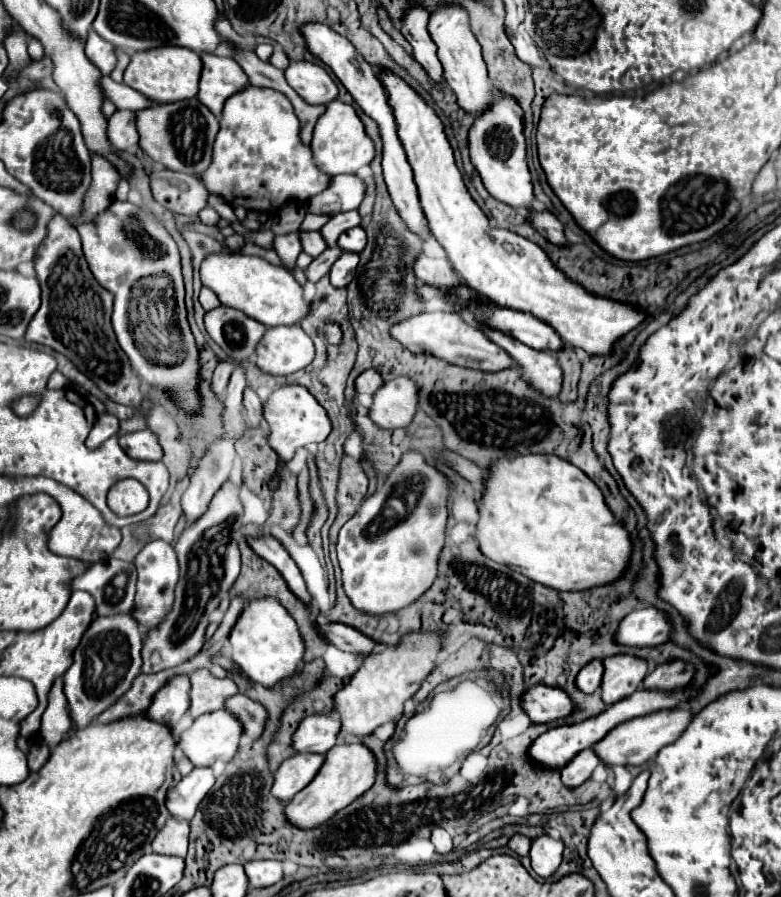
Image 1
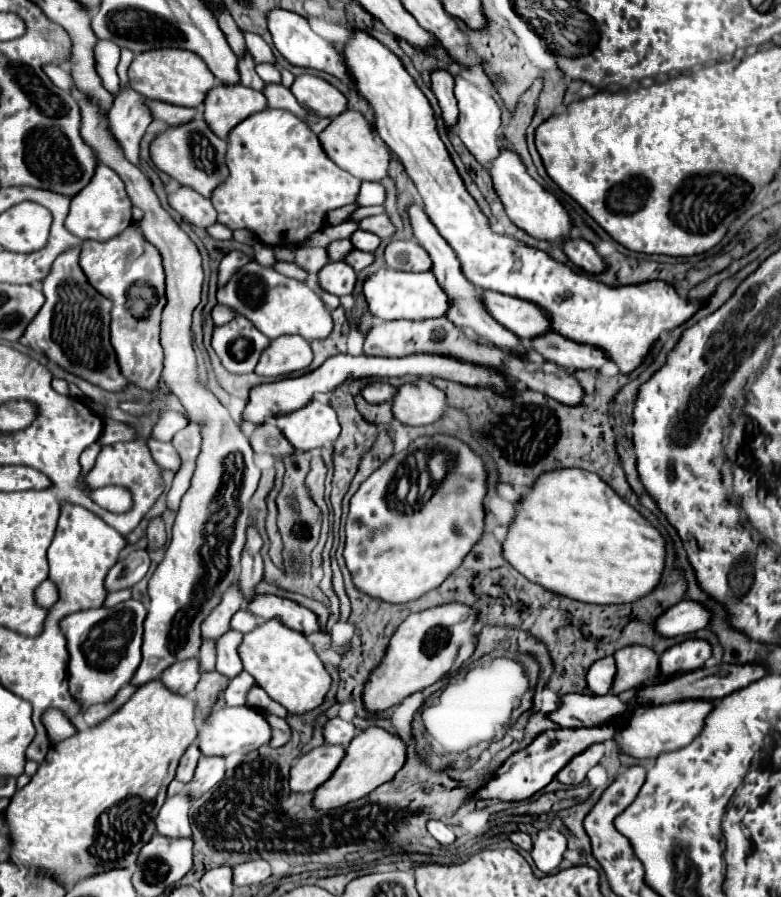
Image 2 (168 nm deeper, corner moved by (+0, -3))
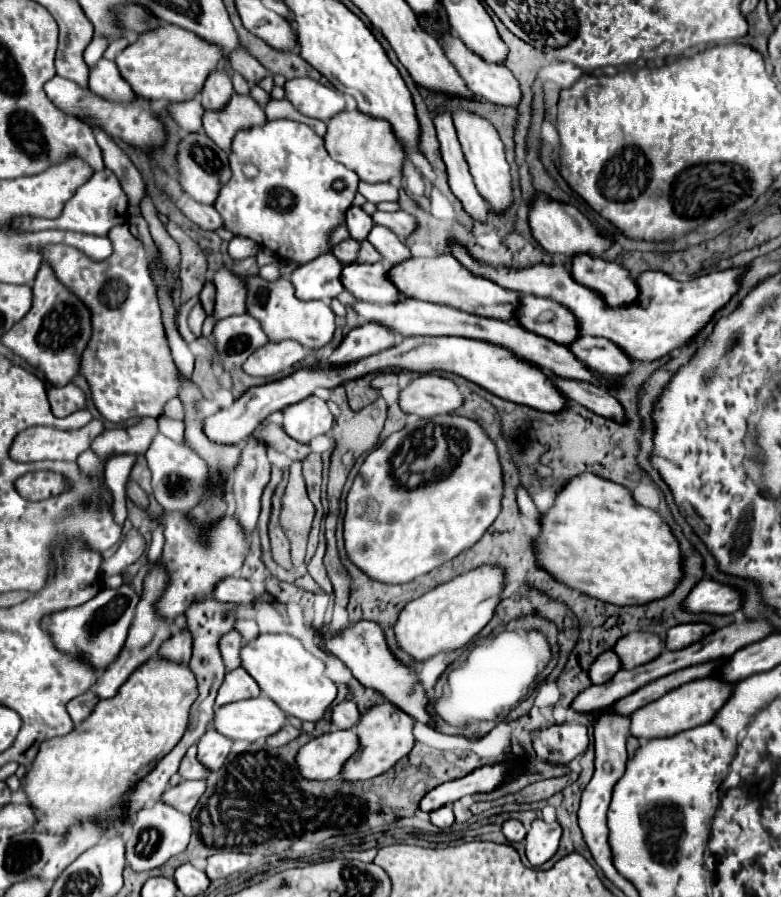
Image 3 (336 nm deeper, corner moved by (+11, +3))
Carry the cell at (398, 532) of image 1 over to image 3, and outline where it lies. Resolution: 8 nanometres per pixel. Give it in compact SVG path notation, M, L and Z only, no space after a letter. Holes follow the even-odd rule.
M458 414L420 418L388 436L364 460L346 498L344 542L348 556L372 580L386 584L410 582L476 544L500 514L502 494L504 478L496 444L476 420ZM414 476L420 476L420 480L410 486Z

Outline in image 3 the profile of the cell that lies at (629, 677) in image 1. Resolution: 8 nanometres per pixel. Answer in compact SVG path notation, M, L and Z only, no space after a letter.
M630 632L616 642L614 652L620 656L622 668L630 670L654 660L660 652L664 652L664 640L652 632Z

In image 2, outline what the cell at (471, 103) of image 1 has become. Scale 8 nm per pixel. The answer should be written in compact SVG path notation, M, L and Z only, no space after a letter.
M455 74L455 96L459 100L459 120L457 120L457 134L463 140L463 144L469 148L469 152L481 162L483 166L489 166L493 158L497 158L499 150L499 128L501 128L501 108L493 96L483 92L475 82L463 78L461 74Z

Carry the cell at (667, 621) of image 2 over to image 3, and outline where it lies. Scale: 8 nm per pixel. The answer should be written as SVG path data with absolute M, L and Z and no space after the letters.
M704 578L688 594L684 608L688 612L714 612L714 614L734 614L742 608L744 596L734 586L720 584L712 578Z

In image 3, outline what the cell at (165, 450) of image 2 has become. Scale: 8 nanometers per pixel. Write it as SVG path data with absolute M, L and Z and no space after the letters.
M158 434L144 456L152 470L154 498L166 512L172 512L172 510L190 512L190 508L194 508L194 504L198 504L198 500L202 500L202 496L206 496L208 468L206 468L206 462L192 448L188 448L184 444L176 444L174 440L166 438L164 434Z

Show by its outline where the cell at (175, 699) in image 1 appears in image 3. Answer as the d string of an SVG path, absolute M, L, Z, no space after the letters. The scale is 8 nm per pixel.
M180 630L176 634L172 634L168 640L164 640L164 644L160 646L160 656L172 662L180 662L180 664L188 664L190 656L192 656L192 636L190 630Z

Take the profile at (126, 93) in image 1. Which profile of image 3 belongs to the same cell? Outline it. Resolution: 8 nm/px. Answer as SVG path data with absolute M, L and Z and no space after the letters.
M198 100L170 104L168 110L184 132L202 132L202 112L204 112L204 108Z

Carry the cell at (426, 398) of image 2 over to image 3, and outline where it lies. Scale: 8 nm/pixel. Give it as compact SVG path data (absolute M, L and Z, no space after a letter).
M436 372L414 378L404 390L400 390L400 408L420 418L448 414L464 404L464 396L458 386Z

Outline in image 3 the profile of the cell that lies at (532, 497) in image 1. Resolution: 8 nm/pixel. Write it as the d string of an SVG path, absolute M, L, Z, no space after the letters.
M582 474L582 476L576 476L572 478L556 496L556 504L554 508L550 508L546 514L542 514L542 540L534 544L534 548L538 550L536 552L536 558L538 558L538 564L548 570L554 578L558 578L560 582L592 596L592 598L598 598L602 602L610 602L610 604L618 604L618 606L638 606L638 604L648 604L648 602L654 602L658 600L660 596L670 596L670 592L674 592L674 586L680 584L682 580L682 556L680 556L680 542L676 540L676 536L672 534L672 528L660 518L660 514L656 510L650 510L650 508L644 508L640 506L628 488L620 486L620 484L614 484L610 480L602 480L600 476L592 476L592 474Z

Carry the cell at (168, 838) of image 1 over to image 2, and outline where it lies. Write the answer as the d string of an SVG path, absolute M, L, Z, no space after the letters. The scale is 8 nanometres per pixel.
M177 794L169 798L157 816L157 832L167 834L167 838L185 838L191 836L191 826L187 820L189 812L189 798L187 794Z

